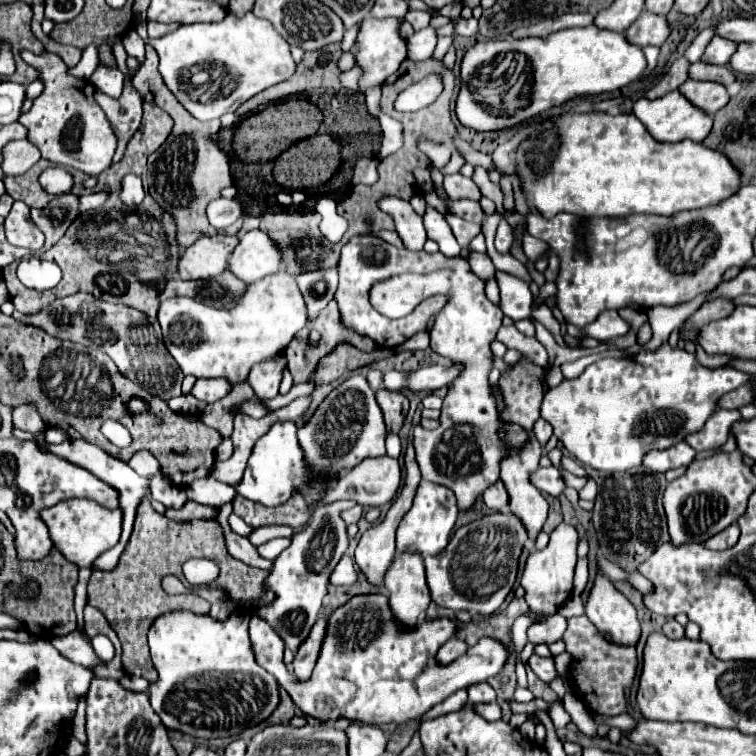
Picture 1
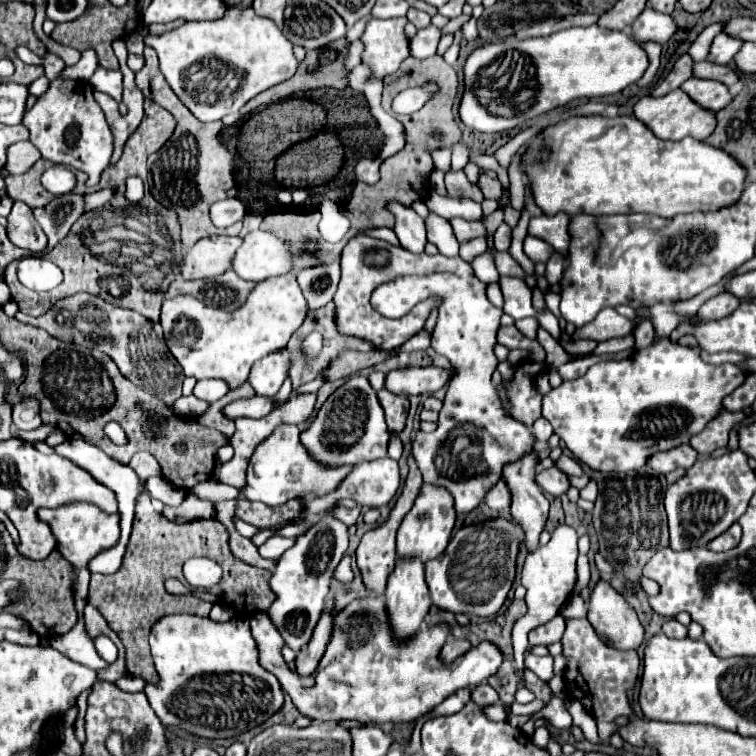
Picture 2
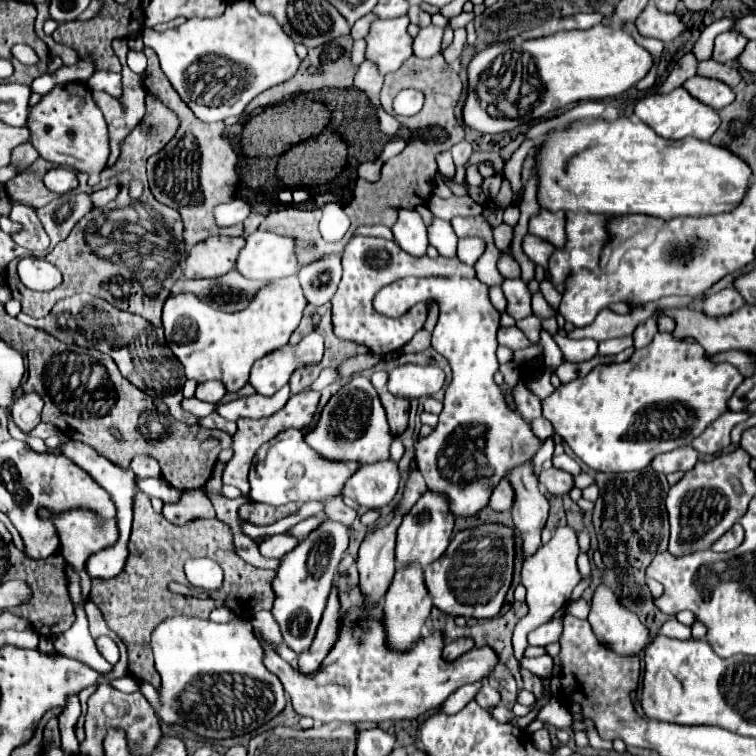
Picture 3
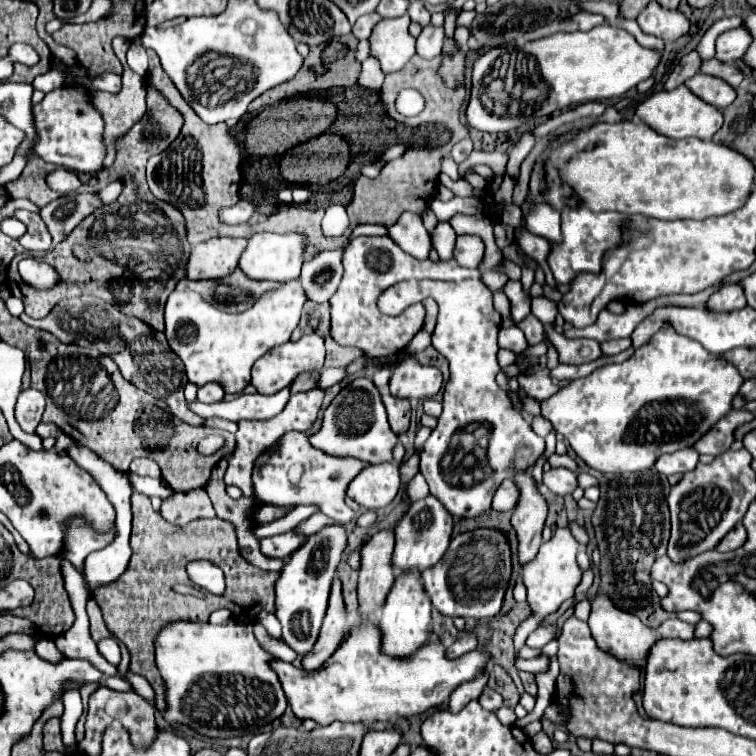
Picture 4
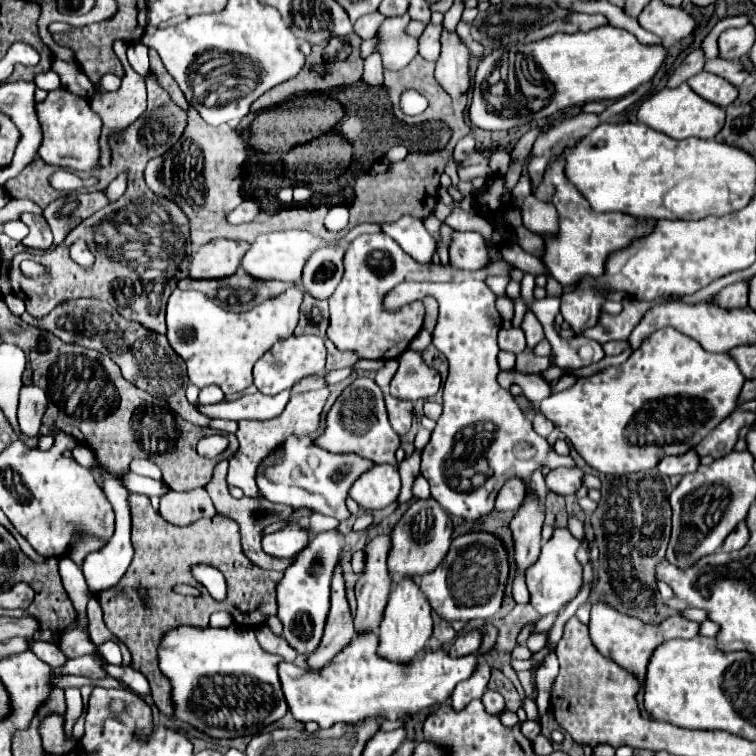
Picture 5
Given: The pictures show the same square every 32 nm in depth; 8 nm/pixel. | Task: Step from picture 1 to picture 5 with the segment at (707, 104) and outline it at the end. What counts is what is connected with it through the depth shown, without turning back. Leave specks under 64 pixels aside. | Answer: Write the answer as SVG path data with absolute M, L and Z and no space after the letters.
M700 72L696 76L692 76L692 80L688 80L688 84L692 86L692 90L696 94L700 94L704 100L714 102L722 108L726 108L728 104L732 104L738 96L738 88L728 84L728 80L710 74L710 72Z

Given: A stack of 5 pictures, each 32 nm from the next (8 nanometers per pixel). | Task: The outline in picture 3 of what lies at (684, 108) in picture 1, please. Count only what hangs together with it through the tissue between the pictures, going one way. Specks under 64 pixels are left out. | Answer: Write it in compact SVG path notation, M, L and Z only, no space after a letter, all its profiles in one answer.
M682 86L672 90L670 94L648 94L646 98L638 100L634 114L644 124L648 124L658 136L670 138L670 140L680 140L686 136L694 136L698 140L710 140L710 136L720 126L718 112L714 108L702 104L694 96L690 96L690 92L686 92L686 88L682 88Z

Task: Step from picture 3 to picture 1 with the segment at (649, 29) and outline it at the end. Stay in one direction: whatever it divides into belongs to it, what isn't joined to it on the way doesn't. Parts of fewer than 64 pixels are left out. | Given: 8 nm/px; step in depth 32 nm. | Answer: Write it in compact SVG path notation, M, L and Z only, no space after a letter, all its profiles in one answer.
M644 10L636 22L628 28L626 32L628 40L640 48L654 44L654 46L662 46L664 40L670 36L670 22L666 16L660 14L652 14L648 10Z

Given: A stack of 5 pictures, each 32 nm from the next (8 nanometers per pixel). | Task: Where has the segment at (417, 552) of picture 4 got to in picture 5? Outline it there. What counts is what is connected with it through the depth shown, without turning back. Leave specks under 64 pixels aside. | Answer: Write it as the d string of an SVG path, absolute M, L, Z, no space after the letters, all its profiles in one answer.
M426 498L426 500L416 500L410 504L410 508L402 514L402 518L396 522L396 526L390 532L390 550L388 550L388 572L392 576L392 586L394 576L404 576L404 578L412 578L412 580L420 580L424 574L432 572L438 568L438 564L444 560L450 542L452 542L452 520L448 516L448 512L444 512L444 508L440 508L440 504L436 504L436 500Z

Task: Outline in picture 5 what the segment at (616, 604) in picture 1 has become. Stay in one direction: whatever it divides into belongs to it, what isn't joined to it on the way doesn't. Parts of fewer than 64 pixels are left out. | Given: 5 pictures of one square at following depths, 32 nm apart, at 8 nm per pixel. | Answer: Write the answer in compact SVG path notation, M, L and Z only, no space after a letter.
M606 604L592 606L592 614L590 614L590 640L596 646L596 650L600 650L600 654L604 654L610 660L614 660L616 664L620 664L620 668L624 668L626 672L632 672L632 676L640 684L644 684L646 666L648 666L648 660L650 660L652 652L656 650L656 646L660 646L662 642L672 640L672 638L694 638L698 634L698 630L700 630L700 624L684 618L682 614L670 616L664 622L660 622L658 626L644 624L636 618L628 618L628 616L608 608Z

